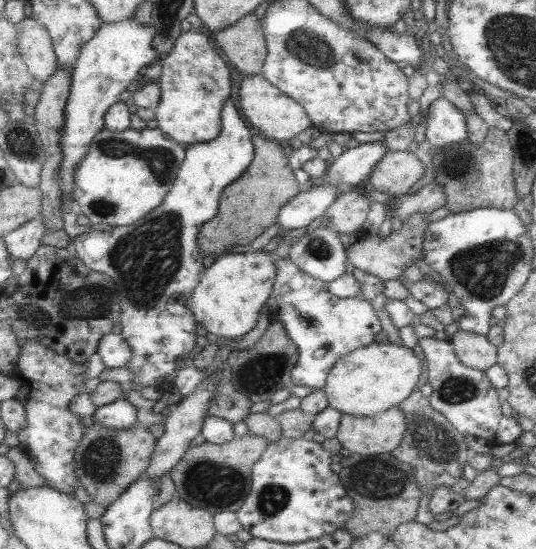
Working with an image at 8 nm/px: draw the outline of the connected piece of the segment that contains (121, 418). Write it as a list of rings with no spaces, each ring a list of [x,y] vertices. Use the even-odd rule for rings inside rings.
[[[125,398],[109,403],[109,405],[97,406],[92,415],[95,423],[116,430],[124,430],[139,423],[137,406]]]

